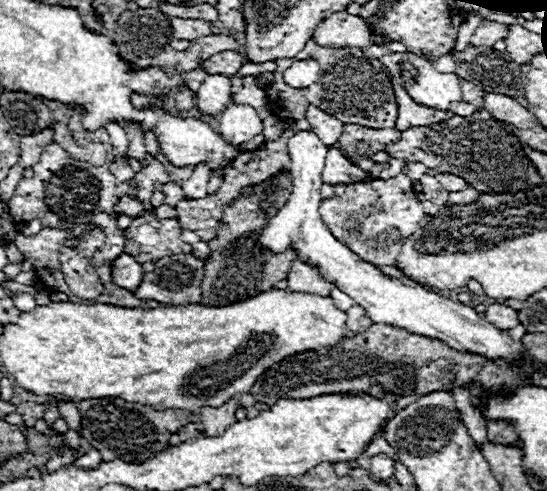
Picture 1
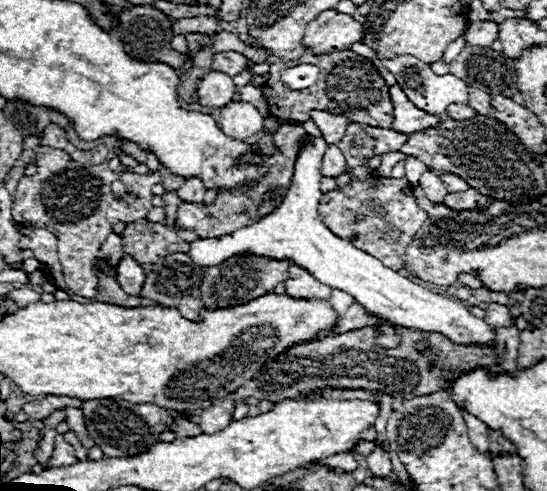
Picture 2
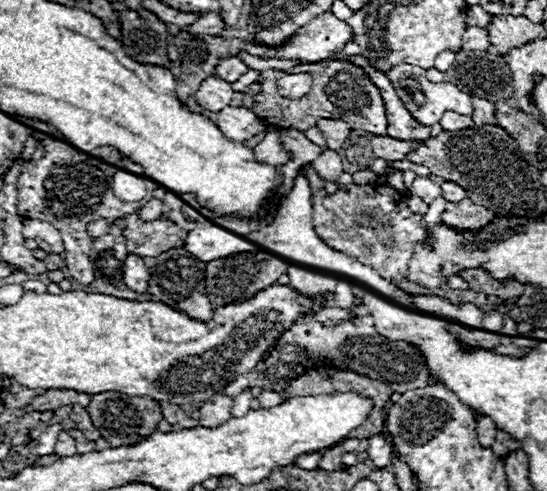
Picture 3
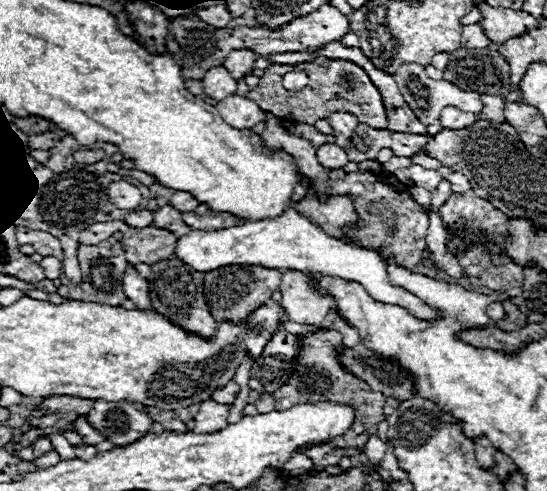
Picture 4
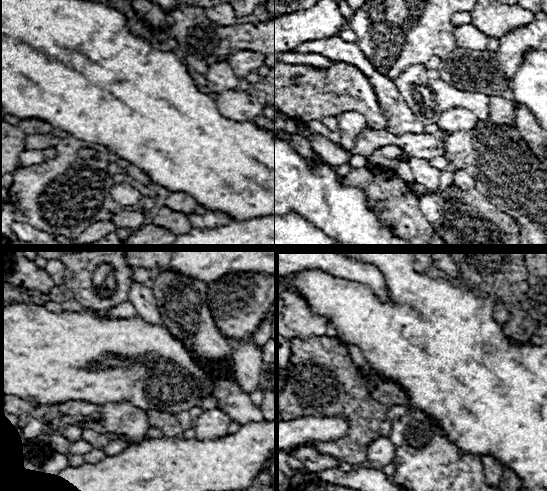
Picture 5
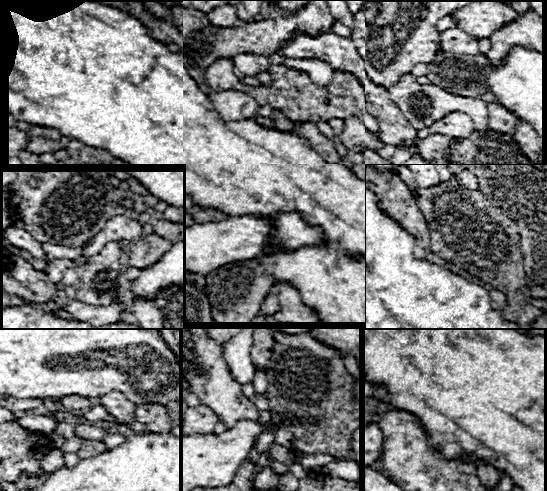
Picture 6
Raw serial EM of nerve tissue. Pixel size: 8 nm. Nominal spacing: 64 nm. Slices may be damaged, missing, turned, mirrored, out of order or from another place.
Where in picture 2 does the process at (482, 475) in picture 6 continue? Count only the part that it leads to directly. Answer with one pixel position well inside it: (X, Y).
(479, 431)

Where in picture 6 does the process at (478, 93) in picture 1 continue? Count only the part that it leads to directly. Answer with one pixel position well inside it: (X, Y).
(503, 122)

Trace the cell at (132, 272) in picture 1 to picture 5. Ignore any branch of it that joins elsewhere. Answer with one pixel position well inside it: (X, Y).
(141, 296)

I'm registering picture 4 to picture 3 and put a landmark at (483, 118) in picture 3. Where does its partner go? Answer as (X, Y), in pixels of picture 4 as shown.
(485, 112)

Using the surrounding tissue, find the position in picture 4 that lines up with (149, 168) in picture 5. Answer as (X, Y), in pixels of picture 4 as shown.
(147, 170)

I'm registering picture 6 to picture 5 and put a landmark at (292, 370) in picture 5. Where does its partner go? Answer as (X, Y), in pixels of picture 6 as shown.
(281, 363)

